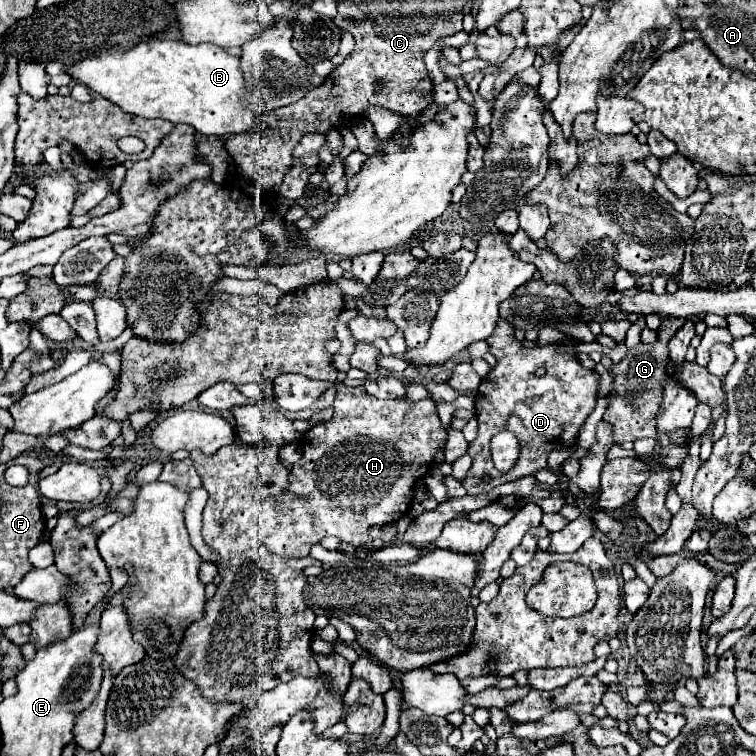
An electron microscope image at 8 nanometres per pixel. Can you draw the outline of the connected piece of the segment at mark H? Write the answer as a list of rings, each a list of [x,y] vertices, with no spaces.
[[[342,381],[334,383],[334,417],[326,423],[310,427],[300,441],[302,457],[290,471],[290,495],[284,495],[284,511],[264,507],[258,515],[260,539],[270,553],[282,559],[304,559],[310,555],[310,547],[320,543],[322,537],[334,535],[344,543],[360,547],[368,541],[368,529],[372,525],[388,525],[408,513],[414,485],[424,479],[434,463],[438,451],[444,449],[446,429],[440,423],[436,405],[430,397],[422,401],[400,399],[376,399],[364,387],[348,387]]]

